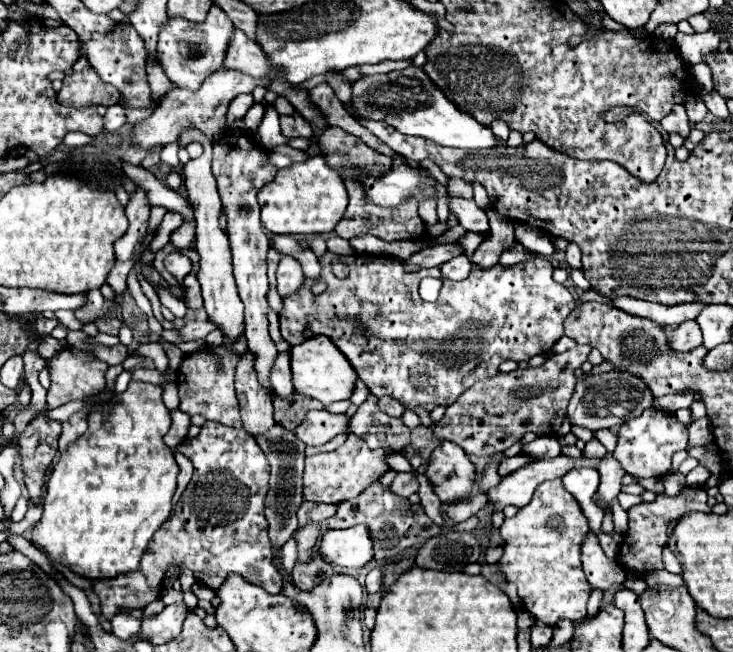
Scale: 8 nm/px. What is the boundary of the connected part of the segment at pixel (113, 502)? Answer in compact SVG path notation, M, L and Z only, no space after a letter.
M130 381L128 389L116 397L116 403L112 407L108 407L110 413L104 411L92 411L88 417L88 429L86 433L68 447L68 451L62 455L60 463L56 465L50 481L48 481L48 495L44 501L44 513L42 519L38 521L38 525L32 531L32 543L42 547L54 561L66 565L72 573L86 577L86 579L114 579L116 575L122 573L130 573L136 571L136 567L140 567L140 559L148 547L148 541L152 539L152 535L162 527L162 523L168 519L170 515L170 501L172 495L176 491L176 475L178 475L178 465L174 461L172 449L162 441L162 437L168 433L170 429L170 411L166 409L166 405L162 403L162 387L158 385L150 385L150 383L142 383L142 381Z

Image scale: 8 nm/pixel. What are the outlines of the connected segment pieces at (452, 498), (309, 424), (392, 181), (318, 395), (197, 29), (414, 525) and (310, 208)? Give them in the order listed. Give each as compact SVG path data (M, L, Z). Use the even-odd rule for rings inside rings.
M442 441L426 463L426 477L446 505L468 499L476 485L476 467L456 443Z
M320 409L320 411L308 411L306 419L296 429L296 437L306 445L324 445L346 429L348 429L348 417L344 413L334 415L326 409Z
M394 155L390 171L380 177L372 177L360 167L348 167L348 173L354 173L358 177L358 183L364 187L366 199L382 207L398 207L400 203L404 203L404 199L412 197L416 197L418 201L438 201L438 181L424 167L410 167L402 155Z
M326 335L306 339L304 343L292 347L290 349L290 367L292 367L292 383L294 383L296 393L318 399L324 405L342 401L342 399L350 399L354 381L358 377L350 361L344 357L344 353Z
M212 5L206 21L202 23L192 23L180 17L168 19L158 39L158 59L168 79L172 79L176 87L198 91L200 83L204 83L208 75L224 69L224 55L234 29L236 27L232 27L232 21L228 19L228 15L224 15L224 11L220 11L220 7L216 5Z
M380 481L372 483L370 487L366 487L362 491L362 495L358 495L356 499L338 503L336 507L338 507L336 515L326 519L328 527L330 529L338 529L338 527L354 527L358 523L364 523L368 527L368 531L372 533L374 559L376 561L394 559L404 549L414 547L414 545L422 545L430 537L438 535L438 531L440 531L440 527L430 517L426 517L426 513L422 511L420 505L412 505L406 497L400 497L400 495L392 493Z
M316 155L280 169L274 181L266 183L258 191L258 203L262 209L262 225L274 235L332 233L338 221L344 217L348 193L344 179L332 171L332 167L328 167L324 155Z

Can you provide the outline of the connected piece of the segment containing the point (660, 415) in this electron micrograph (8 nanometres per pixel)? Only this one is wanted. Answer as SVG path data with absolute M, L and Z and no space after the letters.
M650 407L644 415L636 419L628 419L628 423L620 425L618 445L614 449L614 459L636 477L658 477L668 473L672 455L688 445L688 431L682 423L676 421L676 415L670 411Z

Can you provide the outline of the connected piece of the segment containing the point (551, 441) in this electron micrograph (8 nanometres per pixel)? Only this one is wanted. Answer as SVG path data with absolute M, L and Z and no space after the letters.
M544 435L536 438L534 441L525 444L521 453L535 460L544 458L554 458L561 454L561 447L552 435Z

